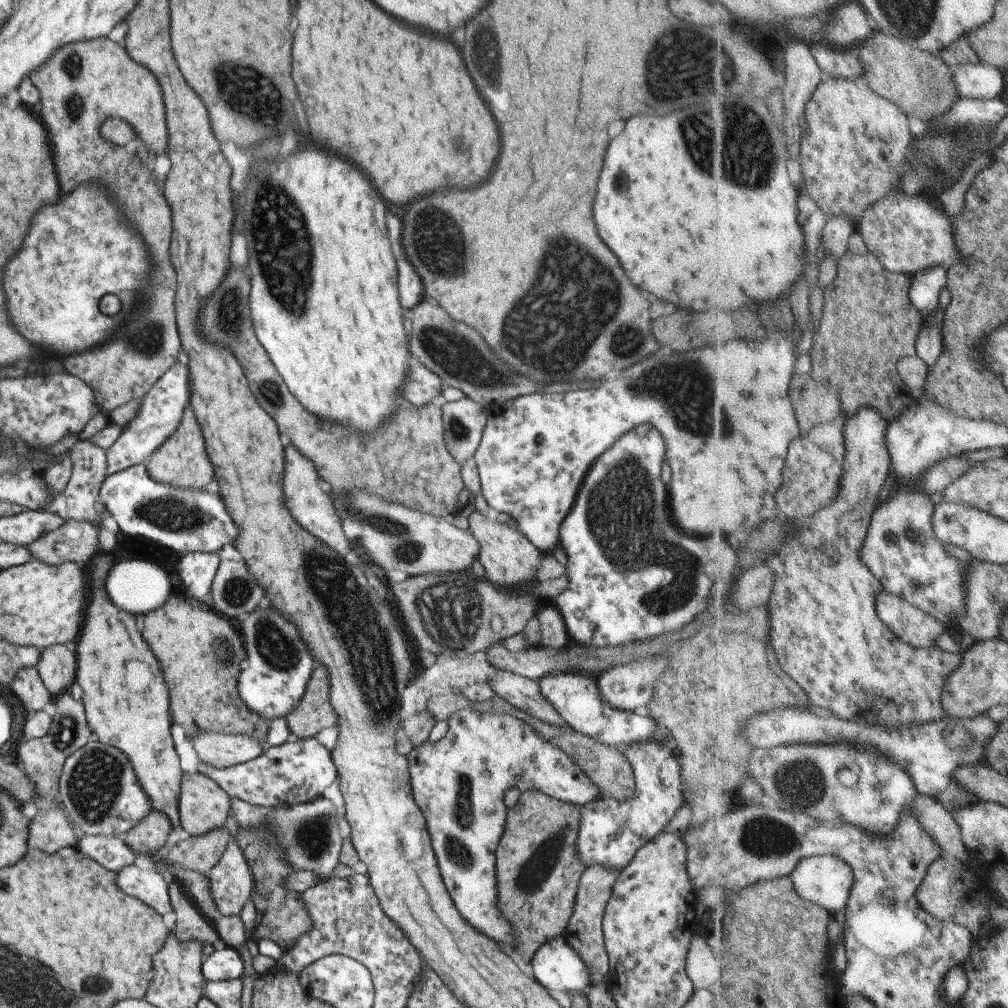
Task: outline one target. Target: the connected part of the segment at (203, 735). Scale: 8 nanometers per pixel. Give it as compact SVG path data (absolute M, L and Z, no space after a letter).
M198 732L196 736L187 739L200 758L200 762L216 768L228 768L254 760L266 748L262 746L261 741L244 735Z

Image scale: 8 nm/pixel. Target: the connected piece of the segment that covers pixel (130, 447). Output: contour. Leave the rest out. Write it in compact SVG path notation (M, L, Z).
M177 362L168 372L165 372L158 382L145 394L141 400L138 414L123 428L119 438L106 450L106 477L114 472L128 467L150 462L150 456L168 440L184 418L184 408L190 404L190 368Z

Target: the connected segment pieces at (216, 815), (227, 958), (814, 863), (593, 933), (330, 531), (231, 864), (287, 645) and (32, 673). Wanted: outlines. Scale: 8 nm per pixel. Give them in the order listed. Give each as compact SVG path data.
M182 774L178 816L190 836L204 836L214 828L222 828L231 812L231 802L212 778L200 774Z
M225 946L205 956L202 962L202 976L207 981L240 979L245 959L236 949Z
M818 855L801 860L796 870L791 874L798 894L811 903L819 904L820 908L828 909L832 915L846 910L855 886L853 865L842 857L834 855Z
M592 864L592 866L584 871L577 886L574 912L565 930L564 936L566 942L588 964L588 970L590 970L590 985L602 984L602 982L606 983L608 981L610 965L603 935L603 916L618 874L620 874L620 871L614 870L614 868L606 868L604 864L602 866L600 864L598 866Z
M294 444L285 448L285 469L284 469L284 504L294 516L294 520L306 528L315 539L332 548L338 555L346 556L353 547L353 542L346 536L341 519L337 515L332 499L332 493L327 491L327 485L322 485L322 476L316 472L314 464L298 452Z
M232 838L212 870L206 872L210 894L219 914L240 916L255 889L255 877L249 868L242 849Z
M268 606L253 610L248 616L238 616L237 619L226 617L242 636L246 648L246 660L238 676L240 698L252 712L258 712L267 721L280 717L286 719L294 706L298 706L314 668L314 656L300 638L298 628L284 614L276 612L276 608Z
M37 666L22 668L9 686L29 715L42 711L46 702L52 699L48 688L40 678Z

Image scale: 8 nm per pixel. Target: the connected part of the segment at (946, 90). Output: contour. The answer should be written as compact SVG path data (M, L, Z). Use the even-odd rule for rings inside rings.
M876 29L873 35L861 43L856 50L867 69L864 81L884 98L898 102L909 117L916 116L928 122L948 114L954 108L954 104L960 102L960 92L956 91L953 68L945 64L942 57L914 48L913 44L908 44L905 40L900 40L898 36L879 29Z

